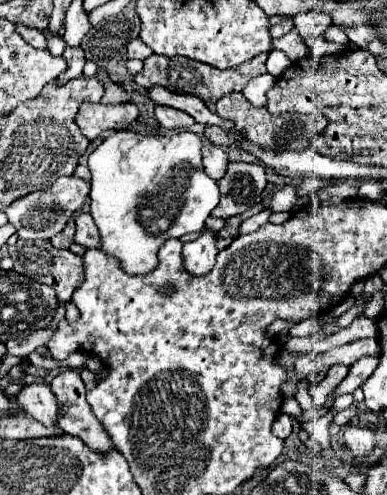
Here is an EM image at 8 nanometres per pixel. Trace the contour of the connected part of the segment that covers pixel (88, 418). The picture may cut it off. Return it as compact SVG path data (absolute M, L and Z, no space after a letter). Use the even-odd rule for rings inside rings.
M67 368L67 374L57 374L51 380L51 392L59 398L59 428L67 434L79 436L79 440L91 446L97 454L107 454L115 448L85 400L85 386L77 370Z

